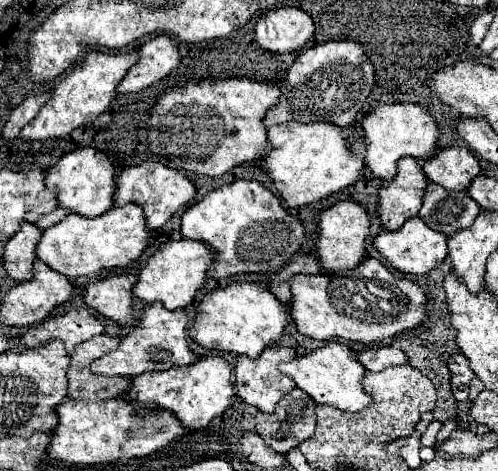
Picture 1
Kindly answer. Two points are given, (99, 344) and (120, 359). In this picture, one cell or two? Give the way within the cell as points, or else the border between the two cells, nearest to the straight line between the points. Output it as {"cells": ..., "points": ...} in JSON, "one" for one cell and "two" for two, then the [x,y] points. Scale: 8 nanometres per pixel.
{"cells":"two","points":[[121,338],[118,349],[102,355],[97,361],[93,362],[91,366],[92,372],[98,375],[130,376],[133,378]]}

